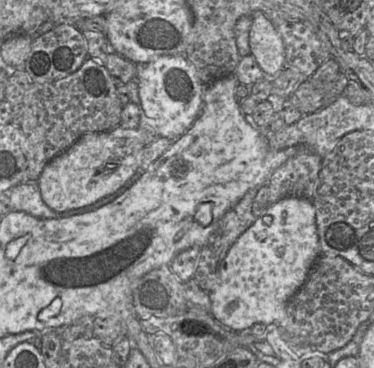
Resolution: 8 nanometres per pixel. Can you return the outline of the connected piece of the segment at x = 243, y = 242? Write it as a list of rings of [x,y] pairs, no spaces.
[[[284,198],[269,205],[219,263],[219,283],[208,293],[210,314],[236,332],[249,330],[255,323],[277,324],[285,317],[288,301],[305,283],[320,254],[311,200]]]

